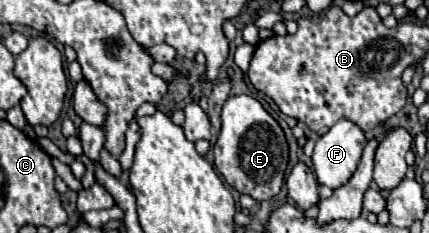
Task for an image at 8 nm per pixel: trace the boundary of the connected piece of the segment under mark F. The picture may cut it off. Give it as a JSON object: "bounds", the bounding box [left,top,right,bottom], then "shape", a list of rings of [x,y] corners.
{"bounds":[312,121,366,189],"shape":[[[338,121],[326,135],[316,141],[312,169],[320,185],[330,189],[342,187],[358,167],[366,137],[352,121]]]}

